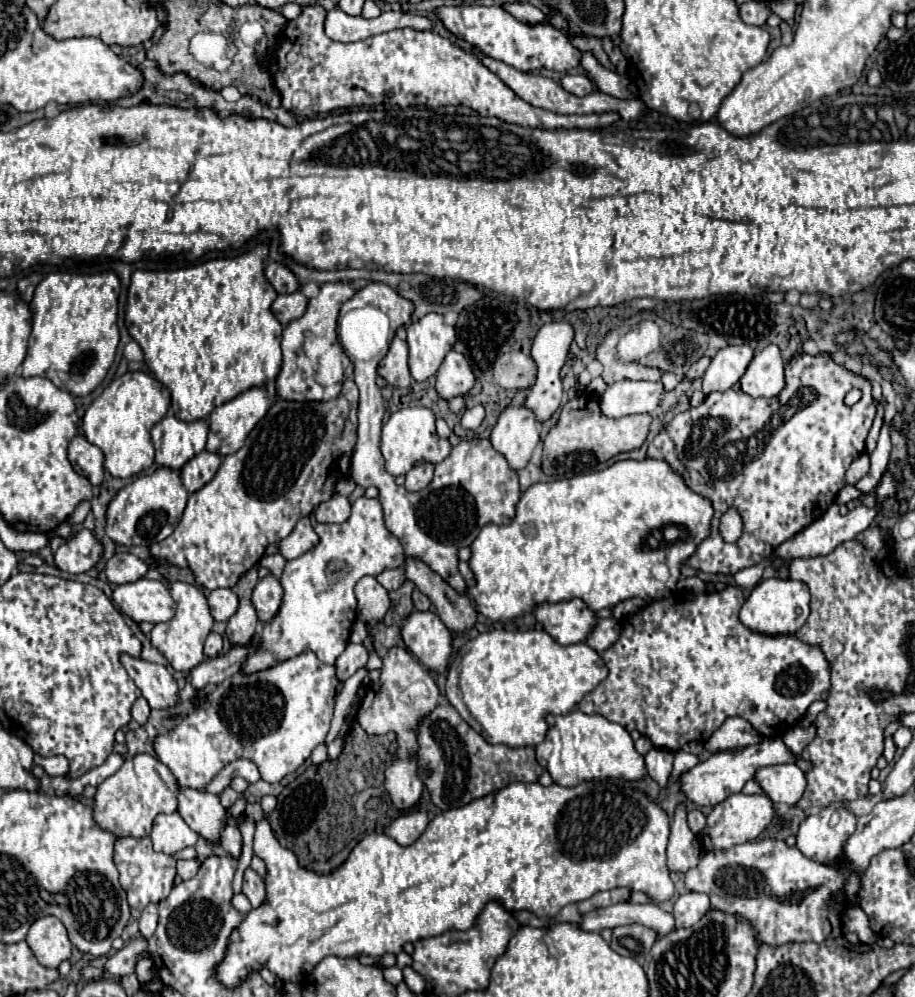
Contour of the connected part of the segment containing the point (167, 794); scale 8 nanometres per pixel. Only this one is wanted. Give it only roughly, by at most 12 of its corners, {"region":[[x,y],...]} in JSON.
{"region":[[150,754],[126,758],[94,796],[114,836],[150,834],[178,808],[176,778]]}

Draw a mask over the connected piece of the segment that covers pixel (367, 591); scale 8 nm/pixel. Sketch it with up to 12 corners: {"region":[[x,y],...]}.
{"region":[[374,576],[356,584],[358,618],[376,624],[390,608],[384,586]]}

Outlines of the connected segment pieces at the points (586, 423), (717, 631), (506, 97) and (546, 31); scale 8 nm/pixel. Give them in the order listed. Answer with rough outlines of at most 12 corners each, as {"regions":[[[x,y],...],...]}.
{"regions":[[[578,394],[544,440],[542,470],[572,478],[636,450],[652,414],[608,418]],[[676,594],[624,624],[578,704],[656,748],[726,716],[766,738],[828,698],[796,634],[744,594]],[[302,8],[280,34],[282,106],[468,106],[524,128],[608,128],[524,102],[430,30],[360,42]],[[440,6],[454,36],[516,70],[568,72],[580,52],[500,6]]]}

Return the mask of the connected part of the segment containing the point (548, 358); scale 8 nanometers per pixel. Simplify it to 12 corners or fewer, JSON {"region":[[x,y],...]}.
{"region":[[544,324],[532,344],[538,376],[522,406],[546,422],[562,400],[560,368],[574,330]]}

